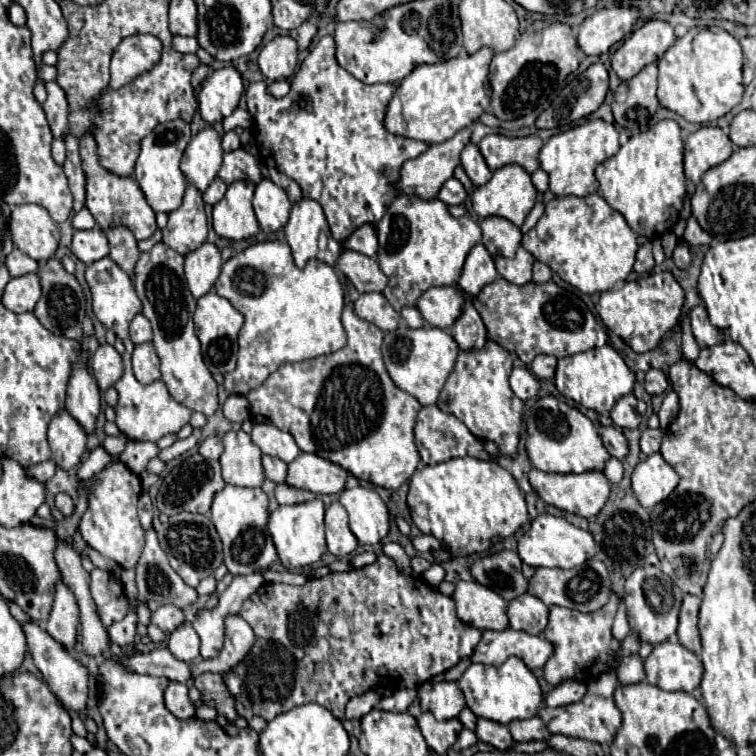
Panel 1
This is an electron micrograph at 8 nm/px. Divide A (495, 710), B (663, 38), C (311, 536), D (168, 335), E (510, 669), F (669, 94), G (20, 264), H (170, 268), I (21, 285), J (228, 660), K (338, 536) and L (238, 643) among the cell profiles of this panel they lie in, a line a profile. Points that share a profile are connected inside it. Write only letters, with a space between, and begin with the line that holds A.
A E
B
C
D H
F
G
I
J L
K

